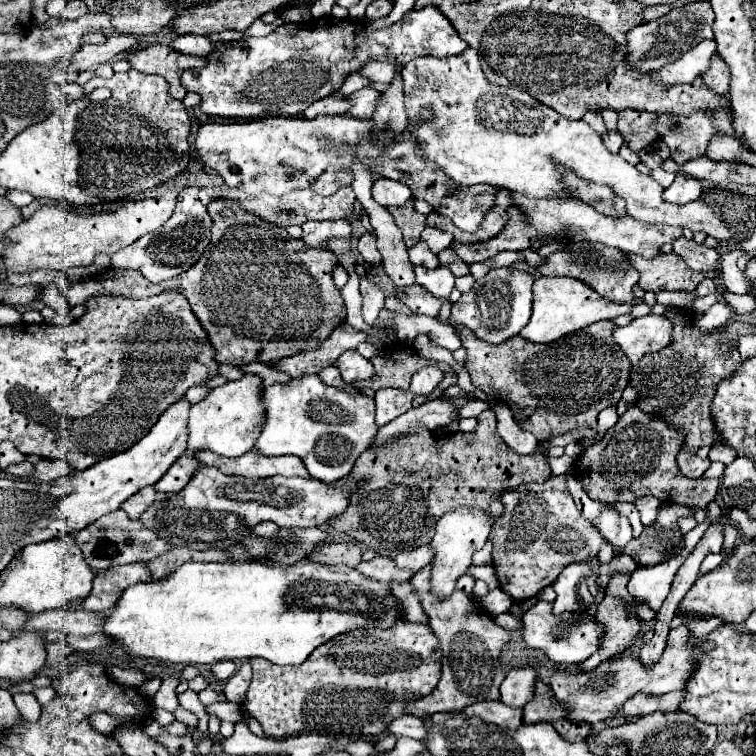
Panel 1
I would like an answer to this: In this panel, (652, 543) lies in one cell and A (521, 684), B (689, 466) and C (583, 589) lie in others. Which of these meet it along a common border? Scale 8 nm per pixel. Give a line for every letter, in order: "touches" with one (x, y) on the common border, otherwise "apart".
A: apart
B: apart
C: touches (630, 554)

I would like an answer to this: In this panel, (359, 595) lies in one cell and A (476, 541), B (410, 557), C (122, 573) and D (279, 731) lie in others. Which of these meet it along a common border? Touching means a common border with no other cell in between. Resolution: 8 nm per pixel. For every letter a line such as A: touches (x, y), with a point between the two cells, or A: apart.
A: apart
B: apart
C: touches (127, 589)
D: touches (322, 644)

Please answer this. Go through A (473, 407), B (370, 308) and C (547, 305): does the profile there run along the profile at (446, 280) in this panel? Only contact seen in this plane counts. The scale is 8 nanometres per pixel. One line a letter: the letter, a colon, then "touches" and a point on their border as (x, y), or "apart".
A: apart
B: apart
C: apart

